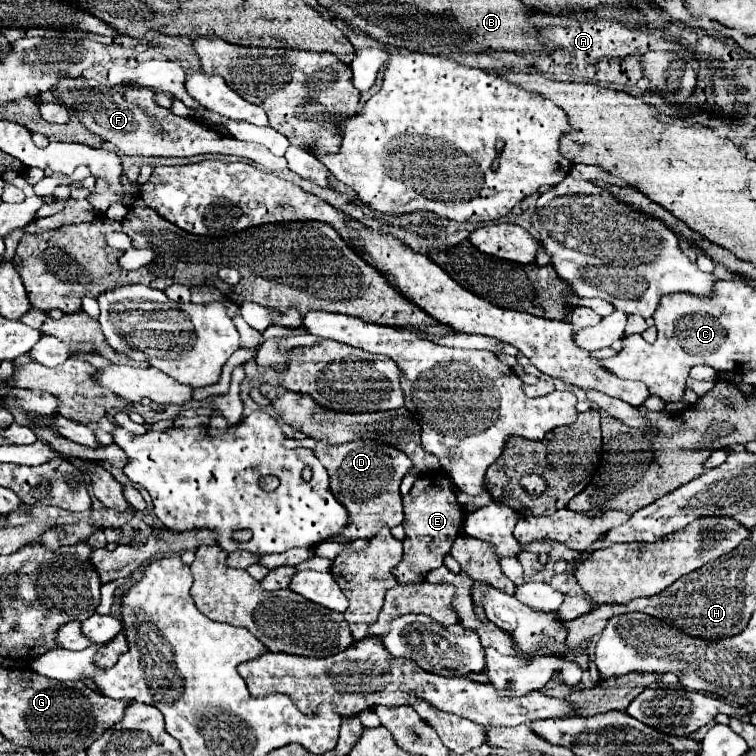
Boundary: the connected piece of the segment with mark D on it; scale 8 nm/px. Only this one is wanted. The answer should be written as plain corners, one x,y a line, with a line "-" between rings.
356,440
340,446
328,446
326,442
316,442
314,456
322,462
330,476
330,490
346,506
350,514
350,526
356,530
342,530
338,538
328,538
332,542
358,540
358,538
374,538
380,528
392,528
402,524
402,496
400,482
404,474
412,468
412,462
406,454
388,444
378,444
374,440

